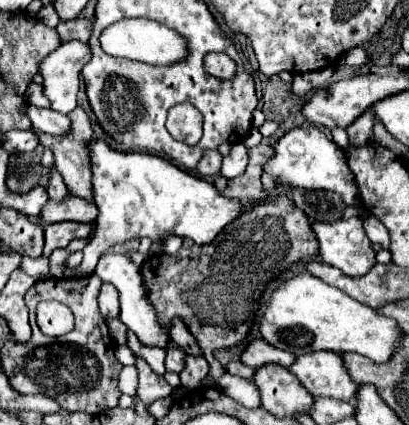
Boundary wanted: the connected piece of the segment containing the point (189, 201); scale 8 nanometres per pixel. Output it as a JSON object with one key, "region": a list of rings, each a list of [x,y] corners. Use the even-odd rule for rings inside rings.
{"region":[[[91,139],[87,143],[87,151],[89,167],[93,171],[93,201],[99,209],[97,233],[93,243],[83,249],[81,265],[65,271],[63,277],[91,275],[103,251],[131,237],[151,237],[153,247],[149,255],[161,253],[161,241],[167,235],[191,237],[199,245],[211,243],[223,225],[231,223],[231,219],[245,209],[239,201],[219,195],[209,181],[183,173],[163,157],[141,151],[123,153],[111,149],[105,139]]]}

